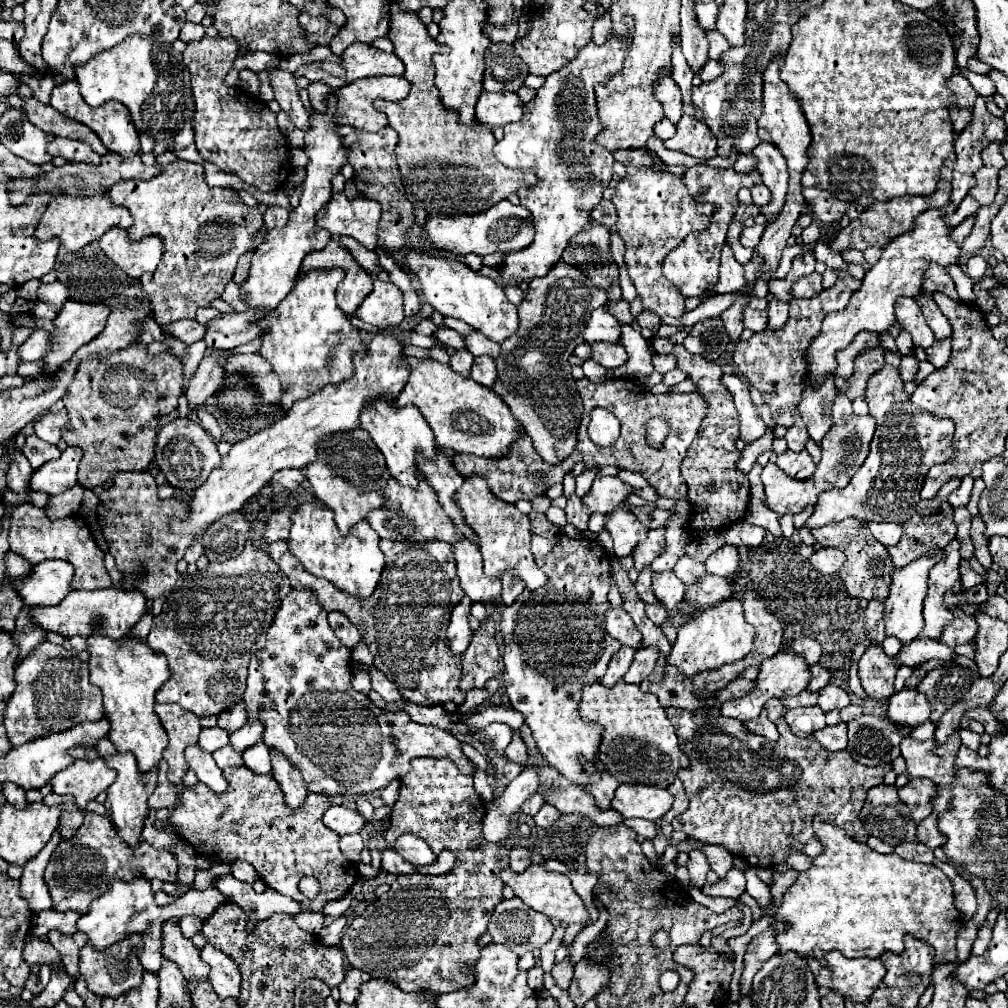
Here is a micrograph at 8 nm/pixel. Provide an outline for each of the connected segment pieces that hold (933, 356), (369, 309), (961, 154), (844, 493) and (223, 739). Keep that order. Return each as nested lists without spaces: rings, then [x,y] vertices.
[[[944,340],[944,342],[934,342],[932,346],[926,348],[926,354],[928,354],[928,362],[934,364],[934,368],[944,368],[950,360],[950,352],[952,352],[952,346],[950,346],[950,340]]]
[[[374,280],[372,292],[364,298],[354,316],[378,328],[394,328],[404,320],[402,292],[392,282],[384,284],[382,280]]]
[[[978,96],[972,114],[974,114],[972,124],[964,128],[964,132],[958,136],[954,144],[958,160],[944,164],[948,170],[962,170],[962,172],[972,172],[972,174],[978,172],[978,168],[982,166],[980,154],[986,148],[986,144],[992,144],[996,140],[1000,142],[1006,136],[1004,120],[992,116],[986,110],[986,98]]]
[[[884,366],[880,372],[872,374],[866,400],[870,414],[878,422],[870,454],[846,488],[832,488],[818,496],[816,510],[804,522],[804,528],[822,528],[844,518],[904,524],[904,520],[916,512],[928,468],[952,458],[952,420],[940,420],[916,408],[902,390],[902,378],[896,368]]]
[[[212,726],[212,728],[204,728],[204,730],[200,732],[198,744],[200,744],[206,752],[214,752],[214,750],[226,746],[228,740],[230,740],[230,736],[228,736],[228,732],[226,732],[224,728]]]

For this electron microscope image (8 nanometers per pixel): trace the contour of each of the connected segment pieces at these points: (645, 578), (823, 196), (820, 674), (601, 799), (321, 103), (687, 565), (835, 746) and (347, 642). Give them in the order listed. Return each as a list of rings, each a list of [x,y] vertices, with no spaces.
[[[644,568],[642,572],[640,572],[640,578],[638,578],[638,582],[636,582],[636,590],[638,590],[638,596],[640,596],[640,600],[642,602],[646,602],[646,604],[660,604],[658,602],[658,598],[654,596],[654,592],[652,592],[652,570],[650,568]]]
[[[804,188],[802,196],[806,198],[814,216],[824,224],[840,222],[848,210],[846,202],[838,200],[836,196],[832,196],[828,190],[822,190],[822,188]]]
[[[814,664],[814,666],[812,666],[812,680],[810,680],[808,688],[812,688],[812,692],[818,692],[818,690],[824,688],[826,684],[830,684],[832,676],[834,676],[834,674],[832,674],[828,668],[824,668],[824,666],[820,666],[820,664]]]
[[[582,754],[578,756],[578,762],[580,762],[582,770],[584,770],[584,772],[588,774],[588,778],[590,778],[588,784],[584,786],[584,790],[586,790],[590,796],[594,796],[596,808],[608,810],[608,808],[610,808],[610,802],[612,802],[612,796],[614,796],[614,792],[616,792],[616,788],[618,788],[618,782],[616,782],[608,772],[596,770],[594,762],[588,760],[588,758],[584,758]]]
[[[312,84],[312,88],[308,88],[310,92],[310,102],[314,108],[318,108],[318,112],[326,112],[326,98],[332,94],[332,90],[324,88],[322,84]]]
[[[684,554],[678,564],[674,566],[674,574],[688,586],[692,584],[692,580],[698,580],[700,576],[704,576],[704,564],[702,562],[696,562],[694,558],[690,558],[688,554]]]
[[[840,722],[838,726],[826,726],[820,732],[816,732],[814,736],[830,752],[840,752],[840,750],[846,750],[846,746],[848,746],[846,724],[844,722]]]
[[[328,612],[328,622],[344,646],[354,648],[362,640],[358,628],[342,612]]]

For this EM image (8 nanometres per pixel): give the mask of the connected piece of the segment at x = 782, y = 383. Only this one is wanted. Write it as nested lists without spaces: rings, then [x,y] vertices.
[[[818,242],[814,246],[814,256],[818,262],[824,262],[828,268],[832,268],[838,274],[838,280],[832,288],[822,290],[810,300],[790,300],[790,318],[786,325],[780,330],[766,329],[759,333],[754,333],[750,340],[740,340],[736,342],[734,348],[734,364],[738,366],[740,374],[754,384],[764,398],[764,404],[770,408],[772,418],[776,424],[790,428],[794,424],[794,408],[798,406],[802,392],[812,384],[814,388],[820,386],[820,380],[810,380],[808,378],[808,364],[806,364],[806,352],[810,348],[812,338],[820,334],[822,320],[828,312],[834,310],[844,310],[848,306],[850,296],[860,290],[860,280],[852,278],[848,272],[848,264],[842,260],[838,252],[832,252],[826,242]]]

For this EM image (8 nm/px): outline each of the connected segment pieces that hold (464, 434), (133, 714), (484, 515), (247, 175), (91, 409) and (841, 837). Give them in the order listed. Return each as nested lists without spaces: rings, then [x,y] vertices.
[[[410,358],[410,366],[410,380],[396,398],[396,406],[418,406],[440,448],[484,458],[504,458],[510,454],[512,444],[524,428],[496,392],[476,384],[472,378],[456,374],[448,364],[436,360]]]
[[[98,632],[88,636],[88,654],[90,684],[98,686],[104,694],[104,712],[110,722],[108,740],[118,752],[132,752],[142,772],[152,770],[158,766],[162,752],[168,746],[168,736],[154,712],[154,696],[170,676],[166,656],[154,652],[146,642],[132,636],[124,642],[116,642]]]
[[[480,476],[464,478],[464,484],[454,494],[454,502],[460,508],[464,522],[474,530],[480,542],[484,572],[488,576],[500,576],[500,572],[514,572],[518,578],[524,580],[528,590],[536,590],[546,584],[546,574],[538,570],[534,556],[530,552],[530,520],[526,514],[522,514],[514,504],[508,504],[496,496],[492,496],[492,490],[488,482]]]
[[[204,36],[202,40],[190,42],[184,50],[184,64],[192,74],[192,92],[194,92],[194,100],[196,100],[196,114],[192,120],[192,126],[196,132],[196,146],[198,146],[198,152],[202,154],[202,158],[216,164],[220,170],[234,172],[244,182],[254,184],[258,190],[270,192],[270,190],[282,188],[282,184],[286,184],[286,178],[290,172],[288,142],[284,140],[284,136],[280,134],[280,130],[276,126],[276,114],[272,114],[264,102],[254,100],[254,98],[238,100],[238,90],[224,86],[224,78],[226,78],[228,70],[232,68],[236,56],[238,56],[238,44],[236,44],[236,40],[232,40],[232,36],[228,36],[228,38]]]
[[[130,344],[128,348],[116,350],[110,356],[104,358],[94,356],[82,360],[72,384],[68,386],[68,392],[62,398],[64,408],[68,412],[68,422],[62,428],[62,440],[66,440],[68,446],[82,448],[84,452],[80,460],[78,482],[84,484],[84,488],[96,488],[108,482],[104,474],[148,470],[154,458],[158,420],[178,406],[180,394],[182,394],[182,362],[168,352],[148,354],[146,344]]]
[[[818,818],[812,826],[824,844],[824,852],[816,856],[812,866],[798,876],[794,886],[786,890],[782,906],[776,912],[776,920],[790,924],[790,930],[782,932],[778,938],[780,952],[794,950],[804,958],[814,956],[820,964],[824,964],[824,956],[832,950],[840,950],[846,958],[880,958],[884,952],[902,954],[904,936],[910,934],[912,938],[928,942],[936,950],[936,966],[956,962],[956,936],[962,920],[954,906],[952,884],[938,866],[904,860],[898,854],[874,852],[868,844],[860,844],[850,838],[842,828]]]

